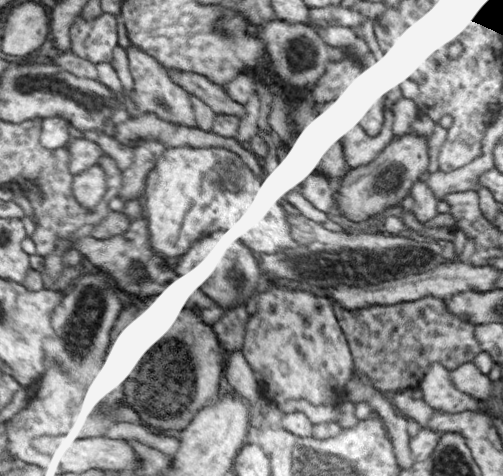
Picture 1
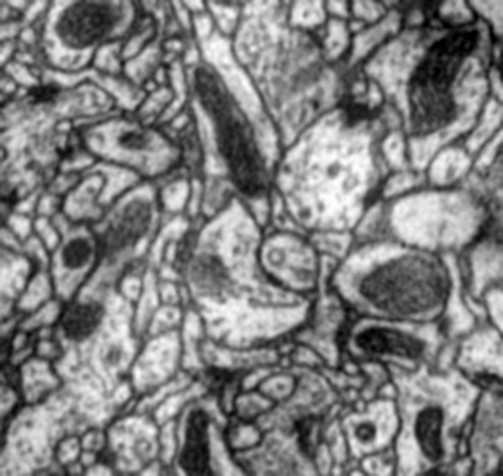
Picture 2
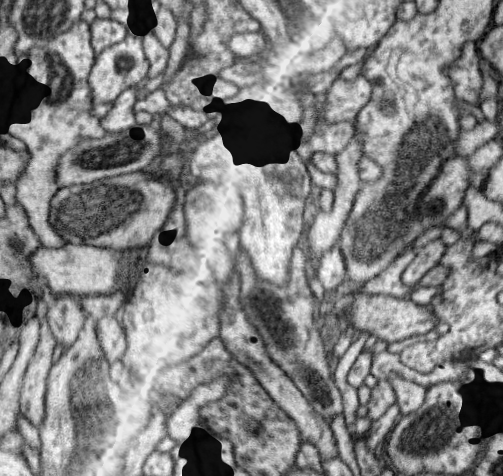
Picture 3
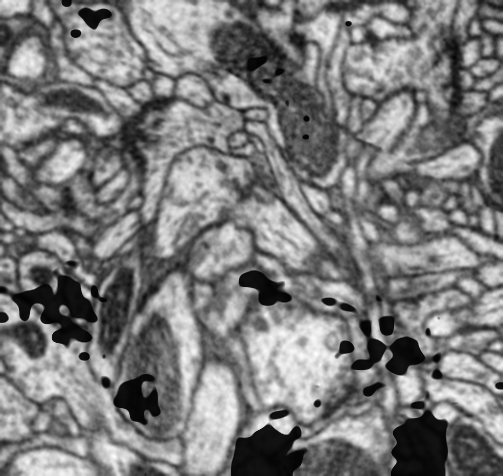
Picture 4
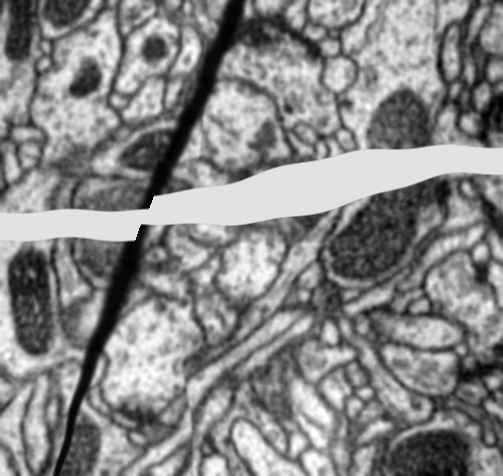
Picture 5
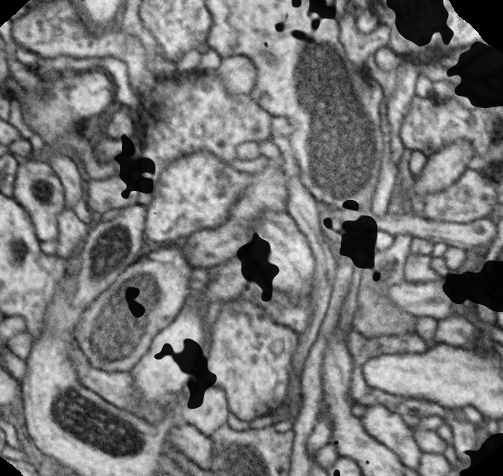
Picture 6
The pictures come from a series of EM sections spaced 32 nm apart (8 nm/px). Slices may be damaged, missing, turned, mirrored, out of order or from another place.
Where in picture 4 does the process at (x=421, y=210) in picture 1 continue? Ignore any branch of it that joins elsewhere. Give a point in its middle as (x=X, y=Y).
(x=435, y=222)

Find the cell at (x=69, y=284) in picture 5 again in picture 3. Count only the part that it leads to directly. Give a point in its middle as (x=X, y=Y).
(x=52, y=115)

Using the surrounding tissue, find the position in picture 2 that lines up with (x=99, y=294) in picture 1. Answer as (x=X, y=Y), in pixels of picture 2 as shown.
(x=367, y=337)

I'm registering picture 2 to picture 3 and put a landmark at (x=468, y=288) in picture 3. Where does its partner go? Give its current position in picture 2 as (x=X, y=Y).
(x=34, y=166)

